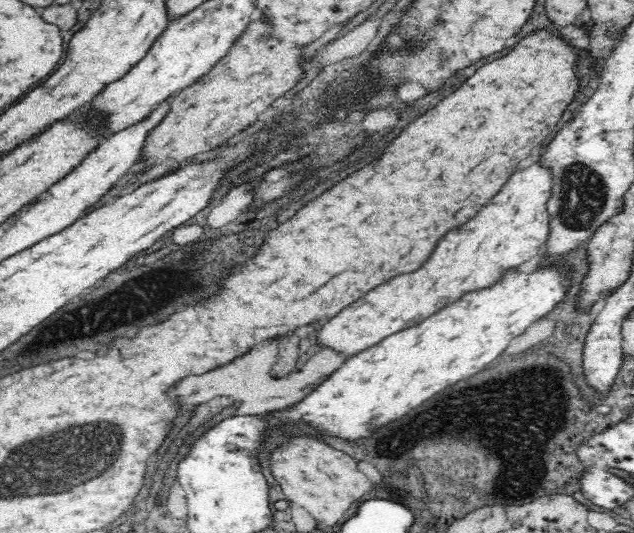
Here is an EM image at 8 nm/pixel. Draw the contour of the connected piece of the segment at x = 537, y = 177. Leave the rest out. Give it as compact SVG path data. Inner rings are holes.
M541 160L523 173L513 173L501 193L487 201L473 219L453 227L453 231L449 229L437 241L433 255L429 255L421 269L383 281L365 299L357 299L335 317L322 321L317 335L319 342L349 358L392 333L421 324L451 301L457 301L463 293L469 293L467 289L477 291L493 285L506 269L519 267L545 248L550 233L547 203L551 195L553 170L543 166Z

